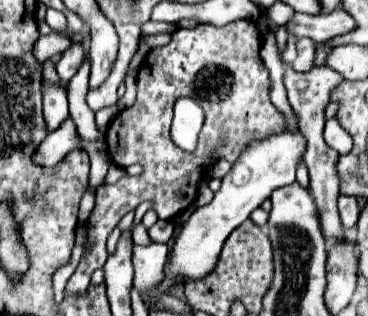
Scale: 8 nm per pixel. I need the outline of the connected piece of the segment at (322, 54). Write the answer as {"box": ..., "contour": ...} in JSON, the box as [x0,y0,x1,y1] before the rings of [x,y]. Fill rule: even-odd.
{"box":[314,42,334,66],"contour":[[[318,42],[316,44],[316,60],[314,60],[314,66],[326,66],[326,60],[330,56],[334,46],[328,46],[326,42]]]}

